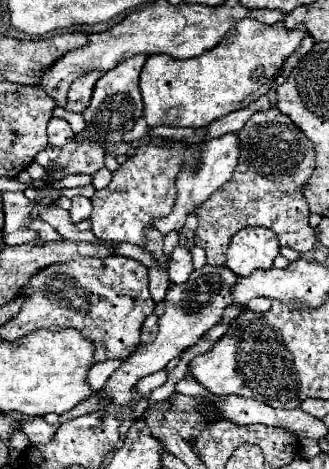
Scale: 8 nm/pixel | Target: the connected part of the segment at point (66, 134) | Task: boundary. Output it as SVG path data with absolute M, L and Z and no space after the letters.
M50 118L48 122L48 144L62 148L66 146L70 140L74 138L74 132L70 128L70 124L62 118Z

